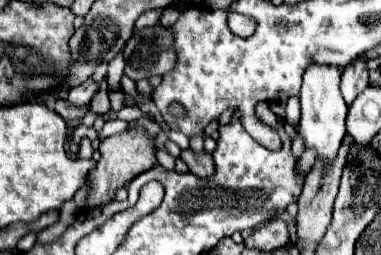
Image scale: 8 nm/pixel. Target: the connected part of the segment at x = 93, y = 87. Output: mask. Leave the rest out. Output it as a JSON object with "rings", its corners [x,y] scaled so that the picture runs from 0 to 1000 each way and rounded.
{"rings":[[[281,298],[270,322],[249,322],[244,306],[228,306],[223,322],[213,322],[207,337],[192,337],[192,353],[181,353],[181,384],[186,400],[207,408],[207,416],[223,416],[228,400],[239,400],[239,384],[265,353],[265,337],[281,322]]]}

